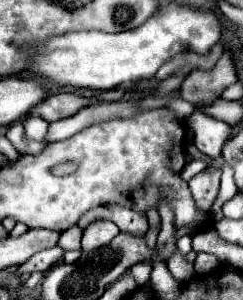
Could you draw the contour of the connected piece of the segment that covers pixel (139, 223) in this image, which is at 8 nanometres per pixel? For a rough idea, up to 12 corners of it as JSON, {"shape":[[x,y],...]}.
{"shape":[[120,205],[91,208],[77,222],[85,228],[109,218],[123,232],[145,234],[147,216]]}

